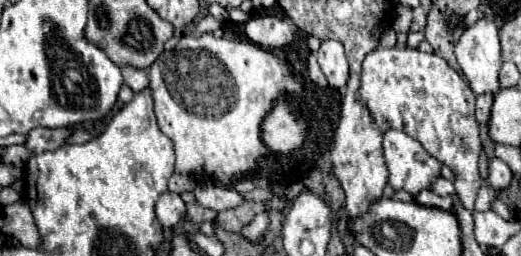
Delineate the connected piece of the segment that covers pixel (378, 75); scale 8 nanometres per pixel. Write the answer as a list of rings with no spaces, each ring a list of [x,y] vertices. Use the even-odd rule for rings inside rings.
[[[377,48],[369,52],[363,60],[361,86],[359,86],[357,96],[361,102],[367,104],[381,132],[387,132],[389,128],[403,130],[405,134],[419,140],[433,158],[449,166],[455,174],[453,186],[457,190],[457,196],[461,198],[467,210],[473,210],[477,190],[483,182],[481,172],[479,172],[479,154],[483,146],[479,138],[479,124],[475,120],[475,94],[471,92],[469,84],[447,64],[447,60],[443,60],[437,54],[419,52],[417,48],[389,48],[389,50]]]

